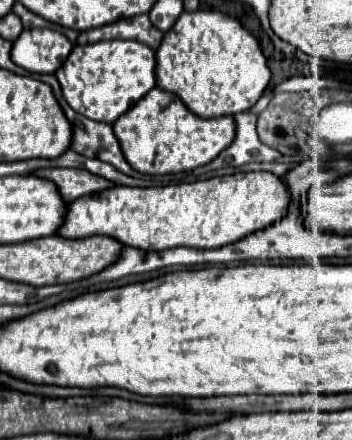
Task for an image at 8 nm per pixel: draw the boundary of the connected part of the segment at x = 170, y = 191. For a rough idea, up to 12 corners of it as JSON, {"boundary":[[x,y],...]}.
{"boundary":[[265,171],[69,203],[67,239],[217,249],[281,221]]}

